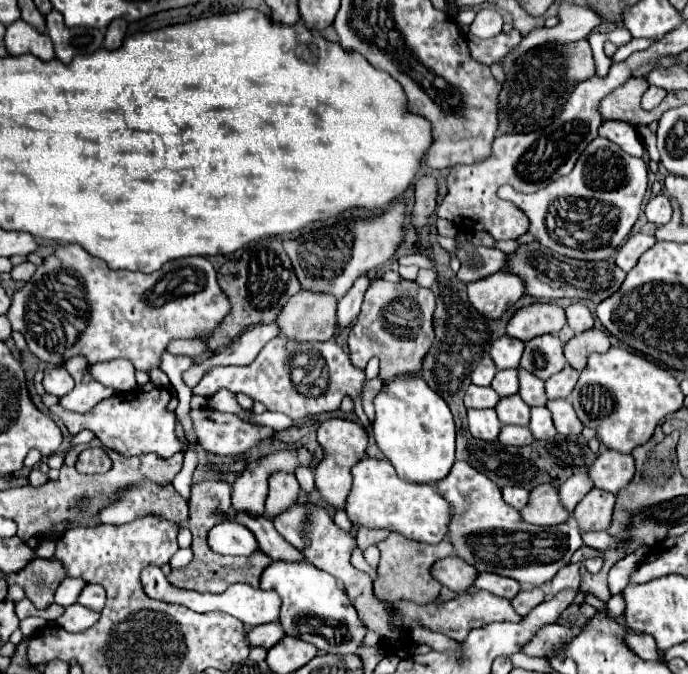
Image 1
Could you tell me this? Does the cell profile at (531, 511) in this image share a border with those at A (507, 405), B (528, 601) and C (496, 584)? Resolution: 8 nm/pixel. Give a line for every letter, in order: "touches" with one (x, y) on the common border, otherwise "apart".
A: apart
B: apart
C: apart

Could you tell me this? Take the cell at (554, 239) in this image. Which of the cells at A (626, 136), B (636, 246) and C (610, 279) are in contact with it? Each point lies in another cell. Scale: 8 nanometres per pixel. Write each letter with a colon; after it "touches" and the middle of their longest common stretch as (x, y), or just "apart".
A: touches (620, 146)
B: touches (621, 245)
C: touches (570, 256)

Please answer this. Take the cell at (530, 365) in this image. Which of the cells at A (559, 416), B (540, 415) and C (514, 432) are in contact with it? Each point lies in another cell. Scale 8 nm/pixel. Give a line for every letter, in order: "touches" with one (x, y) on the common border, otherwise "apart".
A: apart
B: apart
C: apart

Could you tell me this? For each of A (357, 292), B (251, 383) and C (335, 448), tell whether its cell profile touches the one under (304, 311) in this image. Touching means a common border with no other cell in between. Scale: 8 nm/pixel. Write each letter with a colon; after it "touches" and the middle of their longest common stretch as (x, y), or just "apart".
A: touches (335, 318)
B: touches (315, 341)
C: apart

